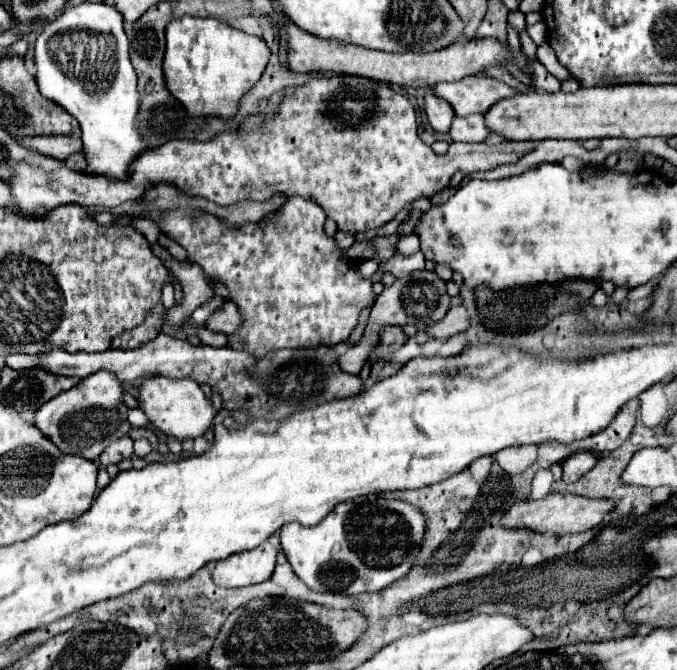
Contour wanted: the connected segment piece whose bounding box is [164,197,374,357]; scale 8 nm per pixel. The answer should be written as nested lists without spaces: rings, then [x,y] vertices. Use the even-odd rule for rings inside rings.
[[[292,197],[290,201],[286,201],[286,205],[280,209],[280,217],[276,221],[266,221],[266,227],[264,225],[258,225],[258,223],[244,223],[242,227],[228,227],[224,225],[220,219],[212,217],[212,215],[206,215],[206,213],[200,213],[200,211],[194,211],[194,209],[176,209],[176,211],[168,211],[164,213],[164,227],[166,227],[166,235],[174,241],[178,241],[186,251],[188,251],[188,259],[192,263],[198,263],[202,265],[204,273],[210,275],[210,277],[218,277],[220,283],[224,283],[230,291],[230,299],[238,305],[238,309],[242,311],[244,315],[244,325],[242,329],[238,329],[236,333],[230,335],[230,347],[232,349],[242,349],[242,351],[248,351],[250,355],[256,355],[256,357],[262,357],[266,355],[268,351],[278,351],[278,349],[316,349],[320,345],[326,345],[331,347],[338,344],[339,341],[346,341],[348,335],[352,333],[352,329],[356,327],[358,323],[358,315],[360,311],[366,307],[366,305],[372,305],[374,303],[374,295],[372,295],[372,281],[370,279],[362,279],[356,275],[356,269],[352,263],[348,263],[348,259],[344,257],[344,251],[338,249],[334,245],[334,239],[332,237],[326,237],[324,235],[324,221],[326,221],[326,215],[324,211],[312,203],[312,201],[306,201],[302,197]]]

